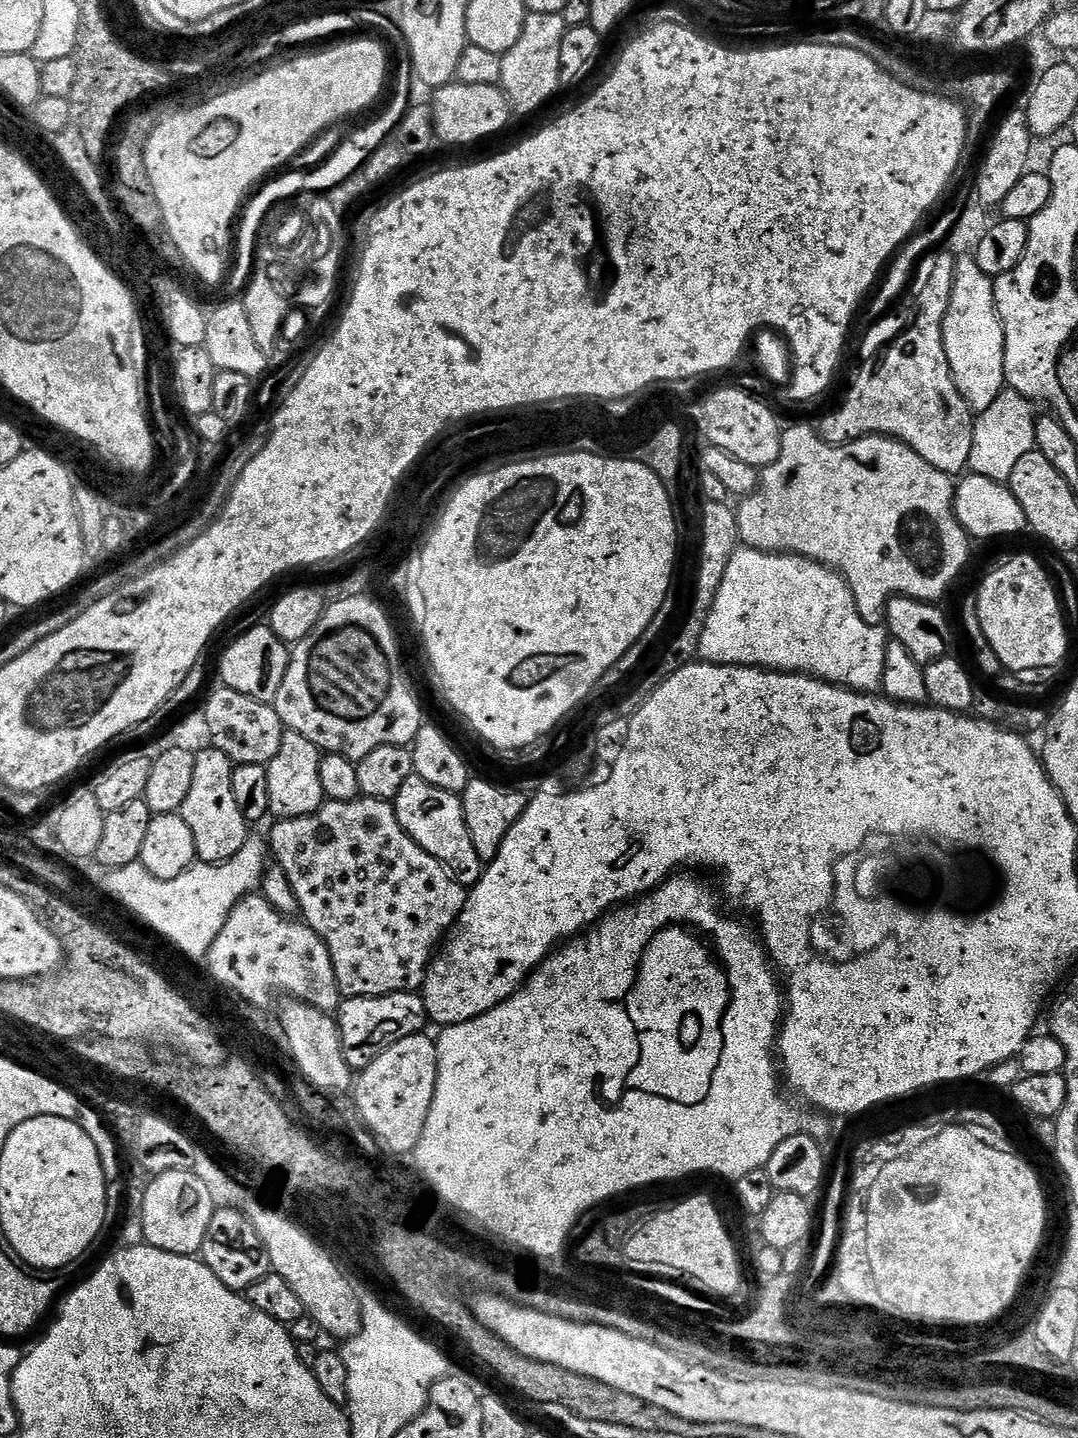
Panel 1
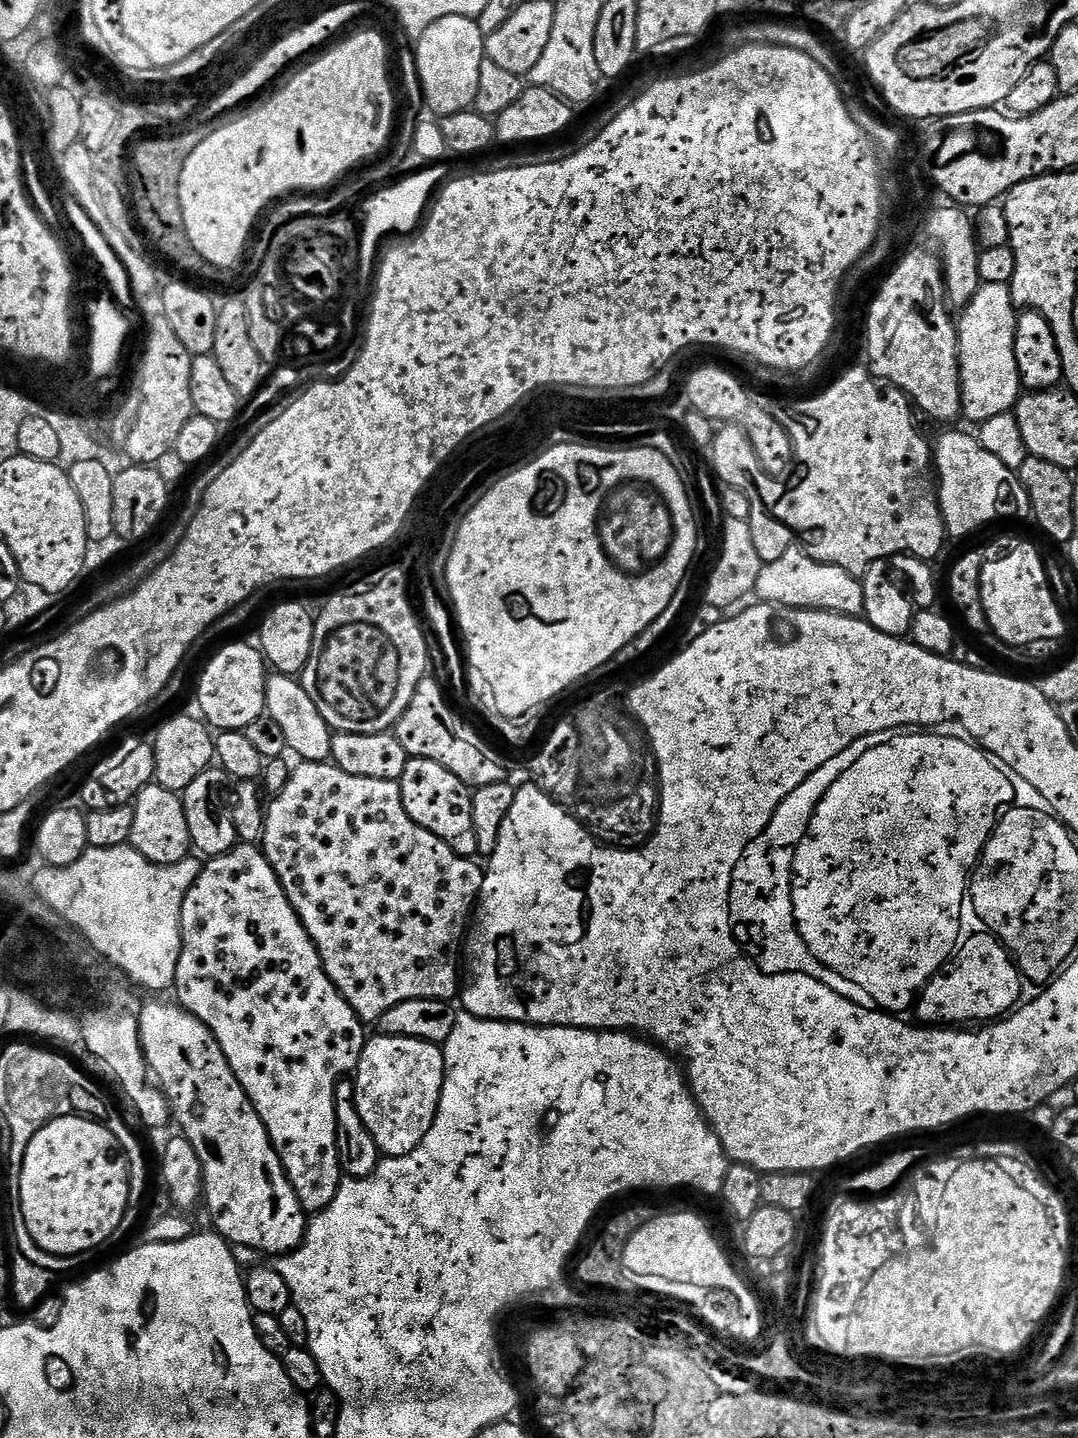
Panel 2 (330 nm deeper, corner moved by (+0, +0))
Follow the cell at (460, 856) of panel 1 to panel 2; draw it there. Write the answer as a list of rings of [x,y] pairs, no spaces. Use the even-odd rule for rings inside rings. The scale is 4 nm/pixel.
[[[409,758],[406,770],[402,770],[399,780],[402,790],[402,806],[406,806],[406,814],[422,826],[422,830],[430,830],[450,850],[459,856],[469,858],[477,855],[478,838],[474,834],[474,814],[472,813],[472,792],[446,766],[438,766],[438,762],[430,762],[426,758]]]

